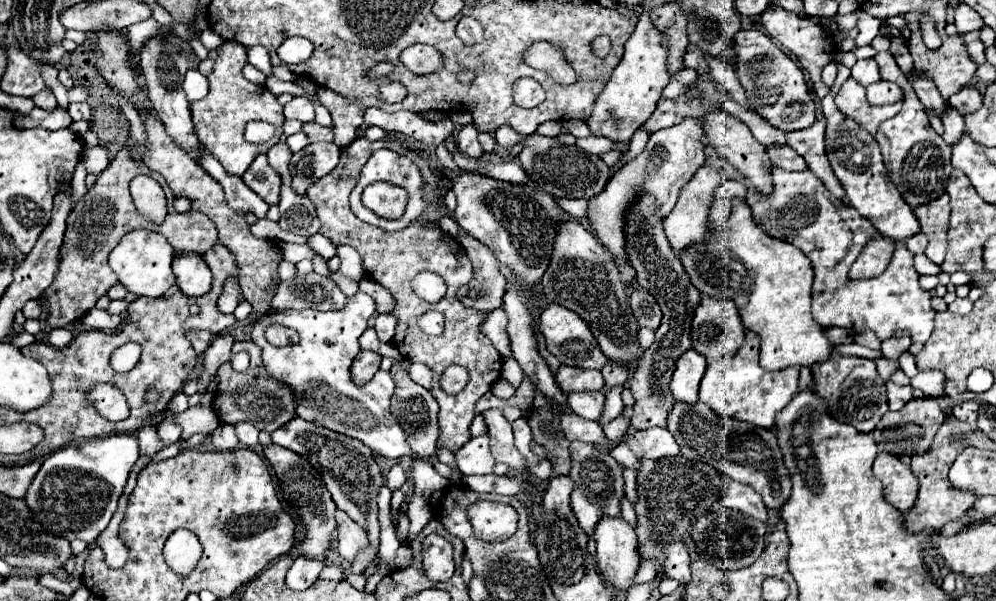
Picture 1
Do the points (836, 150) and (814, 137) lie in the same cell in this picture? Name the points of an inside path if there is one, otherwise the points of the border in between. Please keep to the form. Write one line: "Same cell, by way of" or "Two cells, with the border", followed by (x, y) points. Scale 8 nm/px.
Two cells, with the border (823, 118), (825, 119), (826, 126), (826, 155), (833, 169), (833, 174), (841, 181), (842, 187), (846, 190), (846, 201)

